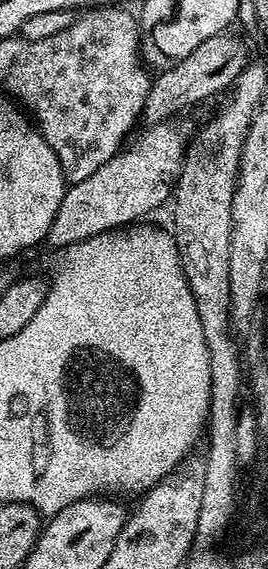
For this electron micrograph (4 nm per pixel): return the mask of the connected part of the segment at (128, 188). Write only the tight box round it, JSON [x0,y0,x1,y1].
[47,122,189,250]

